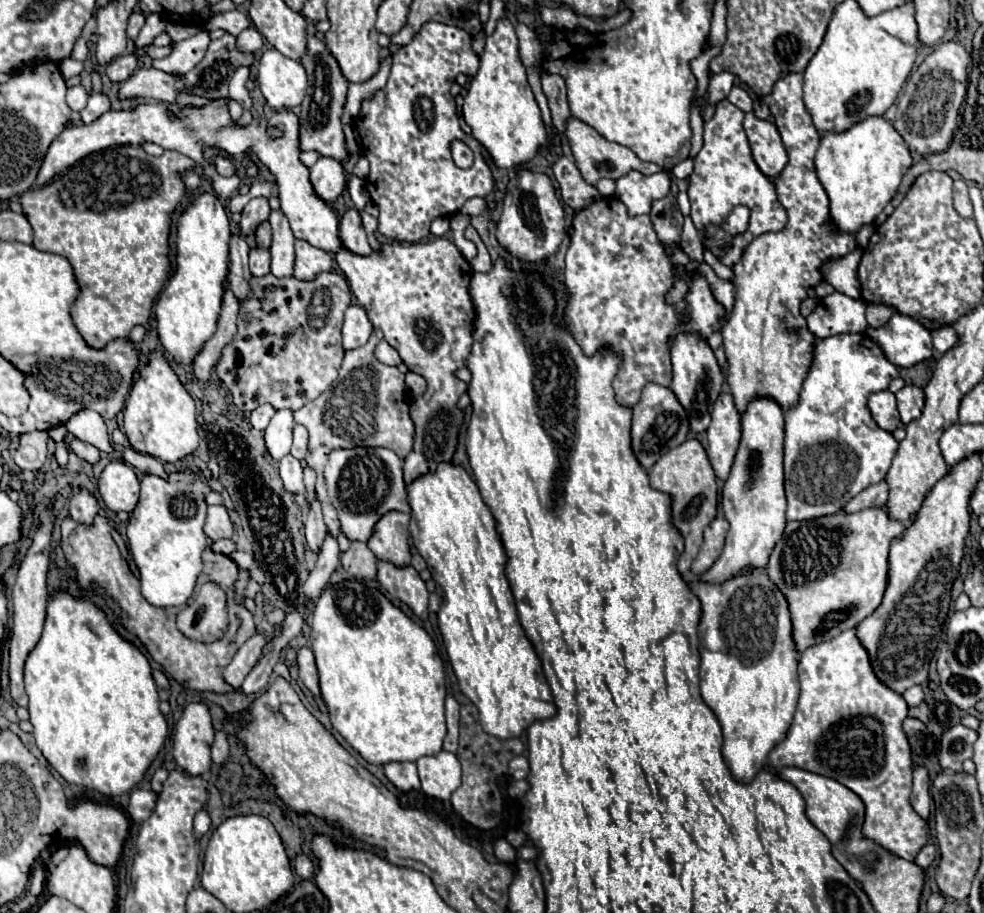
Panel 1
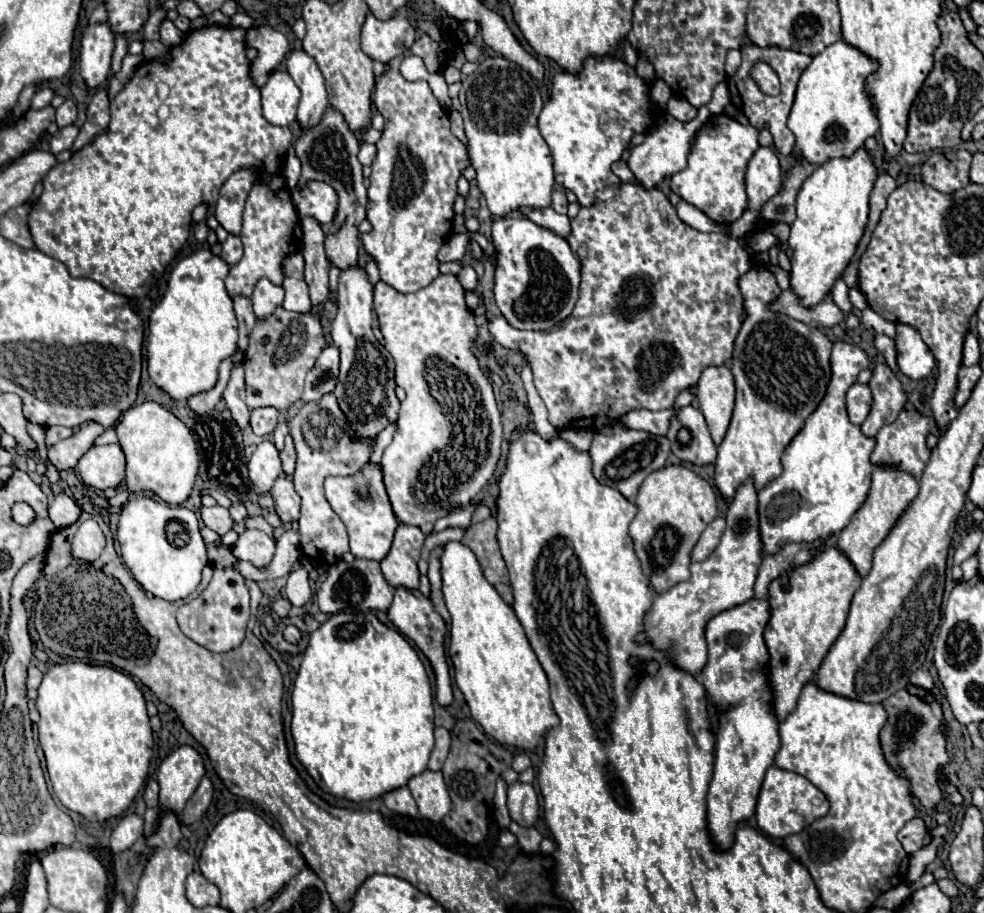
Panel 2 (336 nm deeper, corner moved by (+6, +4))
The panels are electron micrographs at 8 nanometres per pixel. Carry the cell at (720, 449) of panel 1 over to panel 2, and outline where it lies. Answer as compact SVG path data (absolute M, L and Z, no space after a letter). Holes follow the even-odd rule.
M728 366L706 368L696 384L696 398L712 440L718 446L726 436L734 408L734 378Z

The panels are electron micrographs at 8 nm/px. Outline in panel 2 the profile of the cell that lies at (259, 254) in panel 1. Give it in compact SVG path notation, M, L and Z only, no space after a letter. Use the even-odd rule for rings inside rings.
M234 296L234 312L238 318L238 328L240 328L240 340L238 340L238 348L244 352L246 344L248 344L248 336L254 328L256 316L252 310L252 300L248 296Z

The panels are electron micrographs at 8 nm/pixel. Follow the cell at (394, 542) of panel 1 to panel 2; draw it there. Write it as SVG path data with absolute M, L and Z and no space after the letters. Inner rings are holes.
M400 524L394 534L394 542L390 552L380 560L382 574L390 586L418 588L418 558L424 544L426 534L408 524Z

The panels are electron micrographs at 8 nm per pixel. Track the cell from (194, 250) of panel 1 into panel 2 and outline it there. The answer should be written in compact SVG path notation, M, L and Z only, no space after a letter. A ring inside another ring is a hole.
M196 250L174 266L168 288L150 314L148 374L174 400L188 400L194 392L212 388L218 378L218 364L236 350L238 322L224 286L228 270L230 266L212 250Z

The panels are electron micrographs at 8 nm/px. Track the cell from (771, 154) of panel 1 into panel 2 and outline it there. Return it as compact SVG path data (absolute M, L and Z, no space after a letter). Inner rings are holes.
M760 146L748 162L746 170L746 194L748 194L748 210L742 214L742 220L736 220L728 228L730 238L740 238L748 230L756 226L758 208L772 198L782 184L780 162L772 148Z

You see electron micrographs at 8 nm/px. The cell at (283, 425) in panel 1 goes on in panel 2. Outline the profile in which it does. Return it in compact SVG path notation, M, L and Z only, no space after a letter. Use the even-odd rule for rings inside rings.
M264 440L262 444L256 446L248 462L248 470L250 470L250 480L254 482L254 488L258 494L264 494L272 488L274 480L282 472L282 464L280 464L278 450L270 440Z

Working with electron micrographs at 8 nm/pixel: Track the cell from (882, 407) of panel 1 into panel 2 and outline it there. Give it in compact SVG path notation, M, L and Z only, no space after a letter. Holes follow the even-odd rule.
M854 384L846 394L846 408L852 424L862 424L872 406L872 392L866 384Z

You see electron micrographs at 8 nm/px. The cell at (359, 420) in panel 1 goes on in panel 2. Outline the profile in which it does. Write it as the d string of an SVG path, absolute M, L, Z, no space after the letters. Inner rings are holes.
M332 392L324 394L320 400L302 404L296 416L290 418L288 426L290 426L290 434L294 438L296 452L298 452L294 486L302 498L300 520L298 520L302 552L314 562L336 564L342 558L342 554L348 552L348 534L338 514L330 508L324 496L322 482L330 474L348 476L348 474L358 472L358 468L370 460L376 440L364 440L352 432L352 426L346 420L346 414L340 410L336 396Z

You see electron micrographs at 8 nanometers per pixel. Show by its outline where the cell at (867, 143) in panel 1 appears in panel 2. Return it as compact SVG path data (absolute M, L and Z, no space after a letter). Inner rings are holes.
M858 148L848 158L826 160L802 184L796 200L798 216L790 226L788 238L788 258L792 262L790 282L802 304L816 306L848 266L868 222L870 194L876 178L878 170L872 154L866 148Z

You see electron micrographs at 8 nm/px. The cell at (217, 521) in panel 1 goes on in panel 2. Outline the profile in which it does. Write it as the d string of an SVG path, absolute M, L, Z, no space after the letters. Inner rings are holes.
M216 504L214 508L202 508L202 520L204 520L204 524L206 524L210 530L214 530L214 532L220 534L220 536L226 534L226 532L234 526L228 510L222 508L222 506L218 506L218 504Z

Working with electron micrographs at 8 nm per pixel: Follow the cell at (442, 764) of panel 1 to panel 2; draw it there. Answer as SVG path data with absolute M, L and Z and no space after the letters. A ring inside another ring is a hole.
M424 770L418 776L412 776L408 788L418 804L418 810L424 818L440 822L450 810L450 796L444 784L442 772Z

